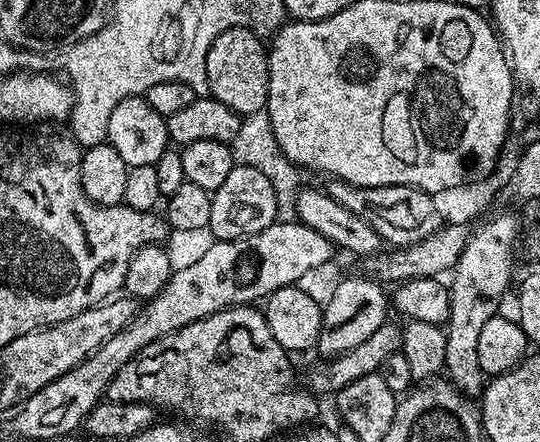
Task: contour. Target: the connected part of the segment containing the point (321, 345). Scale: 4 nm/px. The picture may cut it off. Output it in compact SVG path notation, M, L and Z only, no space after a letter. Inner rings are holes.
M354 273L354 275L347 276L330 293L329 300L324 300L321 312L321 335L317 339L316 354L321 354L321 357L336 357L363 345L363 341L367 341L367 337L371 337L371 333L375 333L375 329L379 329L387 322L388 315L385 314L391 311L391 299L387 291L385 295L385 291L386 288L382 284L378 283L376 279L367 278L366 275Z

